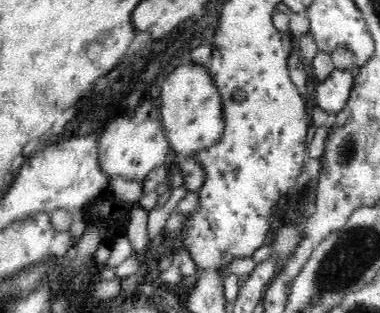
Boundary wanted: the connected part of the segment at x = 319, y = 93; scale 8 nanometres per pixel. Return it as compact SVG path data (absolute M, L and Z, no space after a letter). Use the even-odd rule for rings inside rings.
M334 70L324 80L324 83L316 88L315 106L320 107L329 115L334 116L344 111L351 96L354 85L354 72L346 70Z

